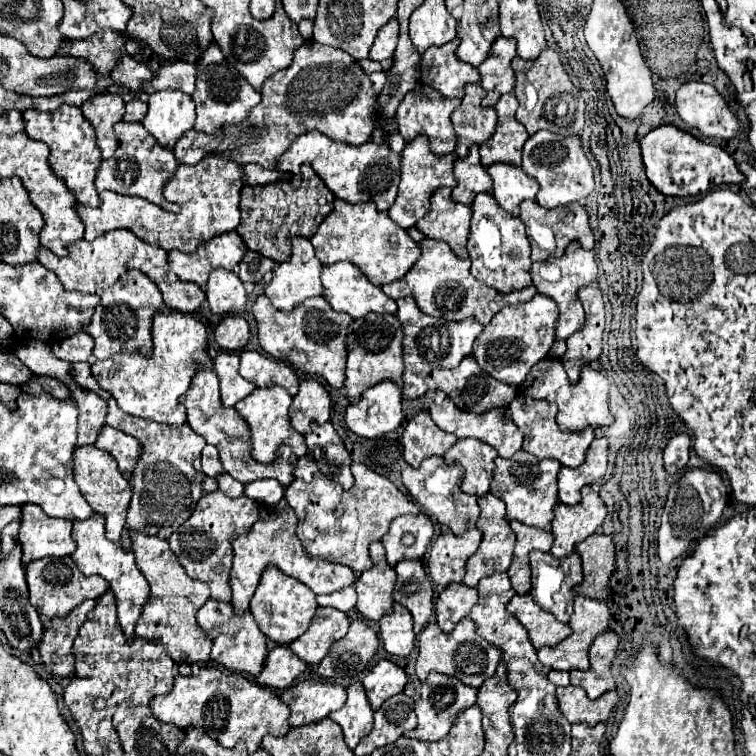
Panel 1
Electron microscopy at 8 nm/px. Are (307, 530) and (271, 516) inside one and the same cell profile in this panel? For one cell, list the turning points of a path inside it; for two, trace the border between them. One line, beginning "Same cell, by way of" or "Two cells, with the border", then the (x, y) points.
Two cells, with the border (284, 498), (291, 506), (291, 509), (297, 514), (298, 525), (296, 532), (307, 555), (315, 559), (324, 559), (331, 563), (350, 567), (355, 572)

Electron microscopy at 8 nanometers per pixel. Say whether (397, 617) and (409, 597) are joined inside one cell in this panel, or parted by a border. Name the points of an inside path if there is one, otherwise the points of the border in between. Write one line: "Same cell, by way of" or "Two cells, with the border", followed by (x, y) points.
Two cells, with the border (394, 602), (400, 603), (400, 606), (406, 607), (409, 610), (409, 613), (411, 613), (414, 621), (414, 632), (417, 635)

